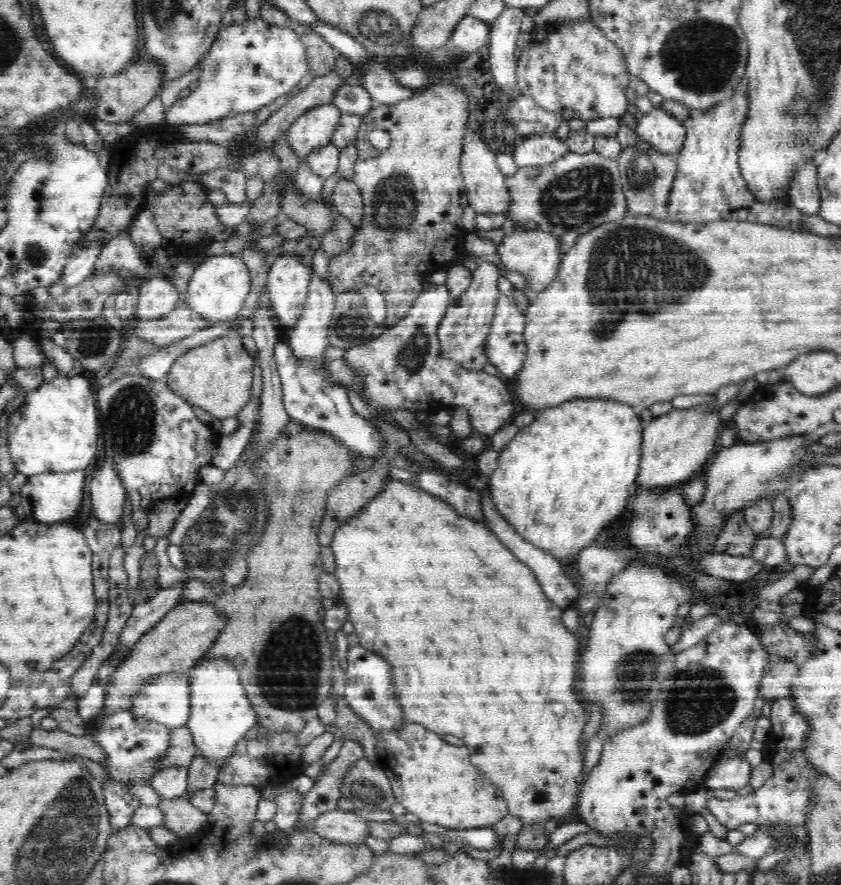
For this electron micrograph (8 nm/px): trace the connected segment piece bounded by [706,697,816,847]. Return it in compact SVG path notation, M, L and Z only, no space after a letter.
M784 697L772 700L771 728L767 736L767 761L772 765L772 776L766 782L746 796L737 794L730 800L710 796L706 806L718 822L728 830L734 830L738 825L755 822L766 828L781 824L789 828L797 836L800 844L808 847L809 836L805 824L805 808L809 806L809 778L814 771L814 765L804 756L803 747L807 732L809 731L809 720L796 708L793 708L792 697Z

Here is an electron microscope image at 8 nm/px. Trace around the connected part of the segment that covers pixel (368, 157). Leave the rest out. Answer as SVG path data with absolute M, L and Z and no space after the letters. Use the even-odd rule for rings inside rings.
M434 84L430 90L413 95L396 104L376 104L362 116L355 143L358 158L354 164L353 181L360 189L364 201L361 227L355 228L353 243L349 249L329 260L328 274L337 294L356 290L358 286L373 286L385 296L387 316L384 326L394 326L403 320L412 304L423 291L422 280L438 270L447 271L467 252L464 249L464 231L458 225L464 209L469 206L462 173L462 152L468 120L468 100L454 84ZM372 130L384 130L390 136L390 144L376 151L370 144Z

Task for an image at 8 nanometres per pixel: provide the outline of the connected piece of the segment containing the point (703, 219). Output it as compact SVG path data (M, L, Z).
M747 75L729 98L722 99L708 110L692 108L683 120L685 141L677 152L678 170L667 207L661 214L668 216L670 222L707 225L716 221L746 221L806 233L801 210L796 209L789 200L762 202L741 175L740 133L748 114L746 80Z

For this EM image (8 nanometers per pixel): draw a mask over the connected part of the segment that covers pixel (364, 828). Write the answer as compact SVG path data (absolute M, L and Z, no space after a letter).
M326 811L311 824L311 830L335 843L356 845L369 837L369 821L354 811Z

